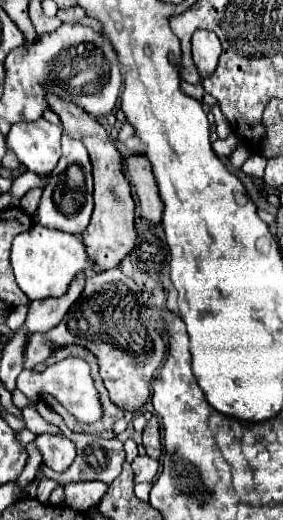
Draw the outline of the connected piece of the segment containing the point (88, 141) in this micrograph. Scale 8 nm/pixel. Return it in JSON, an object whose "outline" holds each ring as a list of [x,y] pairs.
{"outline":[[[60,97],[48,99],[50,109],[60,117],[62,129],[70,133],[70,137],[78,137],[88,149],[90,163],[92,163],[92,175],[94,175],[94,213],[90,219],[90,225],[82,233],[82,239],[86,243],[86,251],[96,261],[98,271],[112,269],[120,263],[124,255],[130,253],[136,245],[136,231],[134,231],[134,199],[130,193],[130,185],[122,173],[122,161],[120,153],[114,147],[112,139],[108,137],[106,129],[98,121],[90,121],[90,115],[84,113],[78,105],[64,101]]]}

